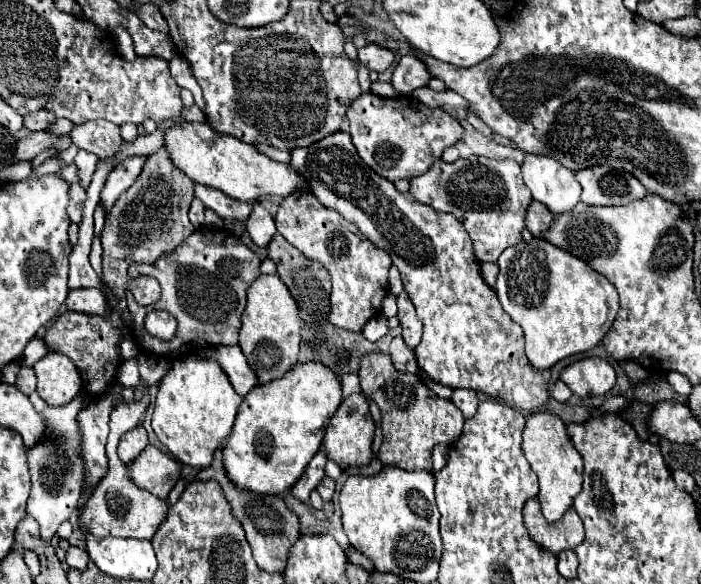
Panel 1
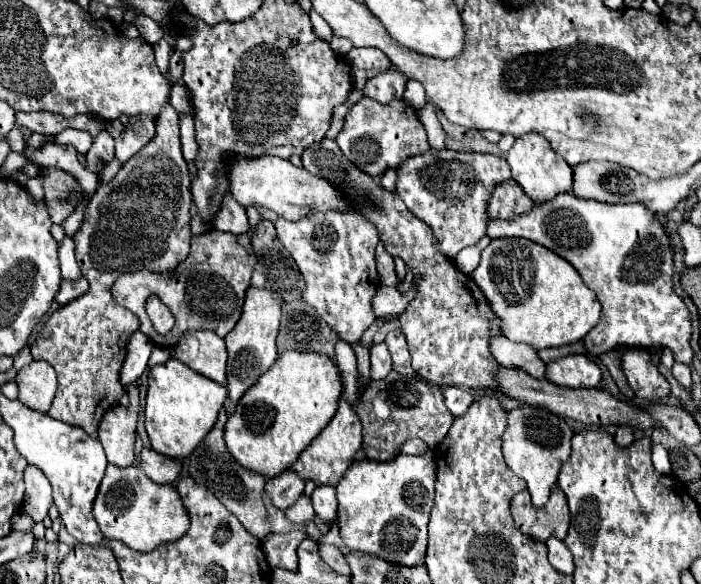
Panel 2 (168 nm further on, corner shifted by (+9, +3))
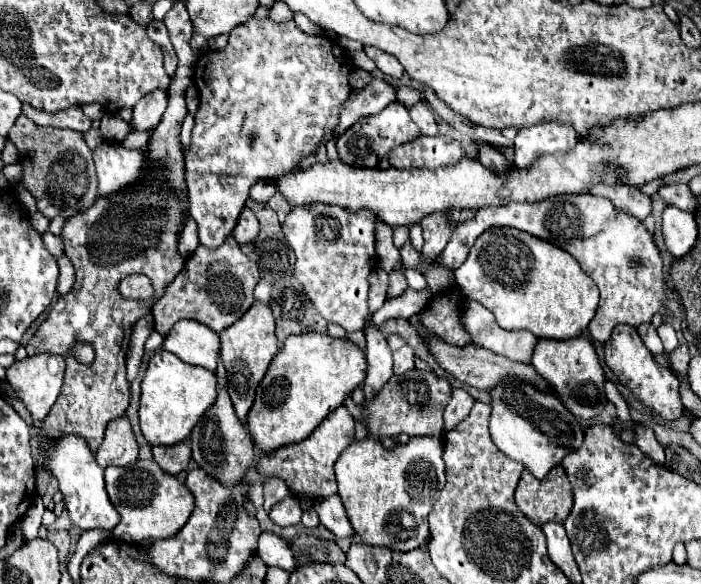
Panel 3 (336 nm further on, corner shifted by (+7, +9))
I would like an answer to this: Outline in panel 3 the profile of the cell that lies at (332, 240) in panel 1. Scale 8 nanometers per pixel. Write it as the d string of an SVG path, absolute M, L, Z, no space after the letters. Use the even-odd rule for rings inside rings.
M301 206L301 208L293 208L287 218L285 218L285 224L283 224L283 234L285 234L285 240L289 242L289 246L293 248L295 256L297 256L297 262L295 262L295 278L303 284L305 288L305 294L307 298L313 302L313 306L317 308L317 312L327 320L327 322L333 322L333 324L339 324L345 328L345 332L357 332L357 330L363 330L365 328L365 322L367 322L367 316L369 316L369 304L367 304L367 294L369 294L369 274L375 270L377 262L375 262L375 214L371 214L371 210L359 210L359 212L349 212L349 210L343 210L339 206Z

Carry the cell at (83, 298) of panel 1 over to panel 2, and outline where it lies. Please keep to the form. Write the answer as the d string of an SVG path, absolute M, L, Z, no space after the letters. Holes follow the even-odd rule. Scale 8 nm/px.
M79 276L77 280L63 280L61 288L59 288L57 296L55 296L55 300L59 304L67 304L67 302L83 296L87 292L87 288L89 288L89 284L87 284L87 280L83 276Z

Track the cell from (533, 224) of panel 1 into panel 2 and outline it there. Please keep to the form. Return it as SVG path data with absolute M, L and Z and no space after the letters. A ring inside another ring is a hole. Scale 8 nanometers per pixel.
M505 180L505 184L497 184L487 204L489 216L503 218L503 220L509 220L531 208L533 208L533 202L515 180Z

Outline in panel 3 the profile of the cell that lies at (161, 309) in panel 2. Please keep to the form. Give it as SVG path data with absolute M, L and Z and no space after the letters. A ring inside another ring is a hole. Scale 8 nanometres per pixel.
M177 2L165 14L163 22L169 30L169 38L171 38L171 44L175 48L179 62L177 62L177 70L171 76L171 84L167 90L167 110L165 110L159 126L153 130L149 144L145 146L147 166L143 170L143 178L131 186L125 186L123 190L117 190L115 194L99 196L91 208L75 214L73 218L69 218L65 222L61 238L63 238L65 248L67 248L67 258L75 266L77 280L75 280L71 292L67 292L65 296L61 296L55 302L47 320L39 326L35 336L25 346L29 356L41 354L41 352L61 354L61 356L65 356L65 364L67 364L61 394L59 394L57 402L53 404L53 408L49 410L47 418L43 420L43 434L51 436L51 438L57 438L61 434L81 434L89 442L93 452L97 452L97 448L101 446L107 424L115 416L121 416L129 406L131 392L129 392L129 382L125 378L125 356L129 350L131 330L133 330L133 324L141 316L151 312L151 304L153 304L151 300L125 300L125 298L121 298L121 294L117 290L117 282L119 282L119 278L123 278L127 274L141 272L141 274L149 276L149 280L155 288L155 298L161 298L165 294L167 284L175 278L175 274L179 274L179 270L183 270L183 262L185 262L185 258L179 252L179 228L183 224L183 218L187 216L187 182L185 182L185 162L183 162L183 148L179 142L179 132L181 132L181 122L187 116L185 90L193 82L195 56L193 56L193 50L189 44L193 30L191 30L191 20L189 20L187 8L181 2ZM79 304L89 310L89 318L85 324L79 324ZM75 344L93 346L95 360L91 364L77 362L77 358L71 354Z

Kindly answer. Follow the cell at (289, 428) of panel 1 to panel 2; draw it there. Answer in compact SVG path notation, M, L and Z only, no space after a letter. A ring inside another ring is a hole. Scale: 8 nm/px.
M283 352L275 360L273 368L269 368L269 372L265 372L265 376L261 376L261 380L257 380L257 384L253 384L253 388L245 392L245 396L235 406L235 412L229 416L225 426L225 442L229 452L243 468L259 472L265 478L285 472L309 446L309 442L329 424L329 420L337 412L341 392L343 378L335 360L317 352Z

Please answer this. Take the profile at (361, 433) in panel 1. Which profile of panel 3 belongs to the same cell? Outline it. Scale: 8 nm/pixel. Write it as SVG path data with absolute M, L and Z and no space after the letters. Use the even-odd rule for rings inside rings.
M339 406L339 410L333 410L317 428L311 438L305 438L299 444L287 444L279 448L275 454L261 454L257 460L257 470L263 478L279 476L287 482L291 494L299 496L313 496L325 498L337 492L337 482L333 474L333 466L339 458L339 454L355 440L355 418L349 414L345 406Z

